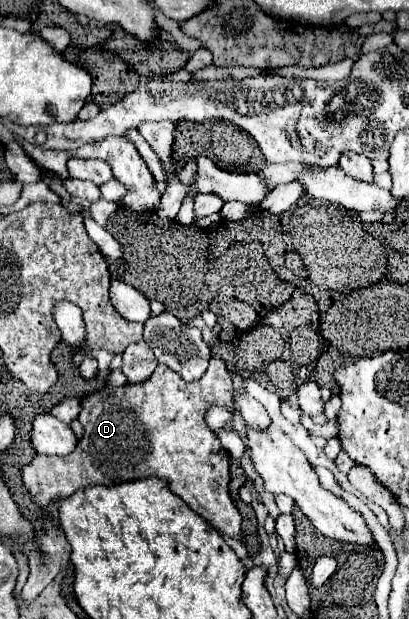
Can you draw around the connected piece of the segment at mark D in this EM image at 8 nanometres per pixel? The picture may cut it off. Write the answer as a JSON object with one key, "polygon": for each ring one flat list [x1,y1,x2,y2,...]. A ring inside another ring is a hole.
{"polygon":[[211,358,203,378,195,382,185,382,177,372,159,364,151,378,141,384,127,384,121,388,107,386,107,394,93,392,83,396,79,422,85,428,85,434,77,442,75,452,61,458,35,456,29,464,21,466,23,486,43,512,39,516,41,530,33,528,35,542,39,546,29,546,31,574,23,586,21,600,31,602,37,598,71,556,65,532,51,524,47,506,87,486,111,486,149,476,163,478,169,482,171,492,183,498,193,512,205,518,219,532,239,540,241,515,229,496,229,456,205,424,209,402,223,404,233,410,231,390,233,382,227,374,225,362]]}

